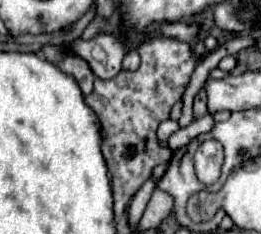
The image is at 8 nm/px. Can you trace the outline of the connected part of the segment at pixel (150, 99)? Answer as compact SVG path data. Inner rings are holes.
M151 37L137 45L141 65L137 71L121 69L119 75L111 79L95 79L95 89L85 97L85 103L95 111L105 141L103 155L109 167L115 211L121 215L131 203L137 189L151 177L157 163L169 162L172 151L161 147L155 131L161 121L169 119L171 107L181 101L183 91L189 85L191 73L195 69L195 57L189 43L167 37Z

